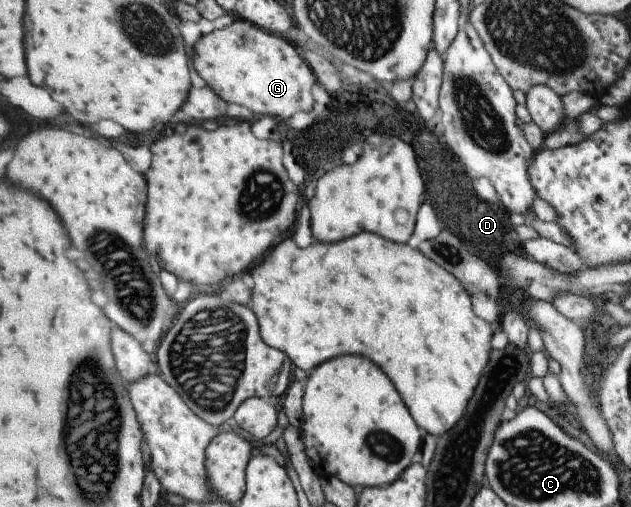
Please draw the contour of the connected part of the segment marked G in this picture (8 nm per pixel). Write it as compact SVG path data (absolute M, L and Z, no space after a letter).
M239 19L223 29L214 29L203 34L194 45L193 67L207 85L226 103L236 103L243 107L251 107L255 113L275 115L279 119L289 119L295 113L313 109L313 85L315 75L309 65L303 61L299 51L287 43L283 37L260 28L249 20Z

